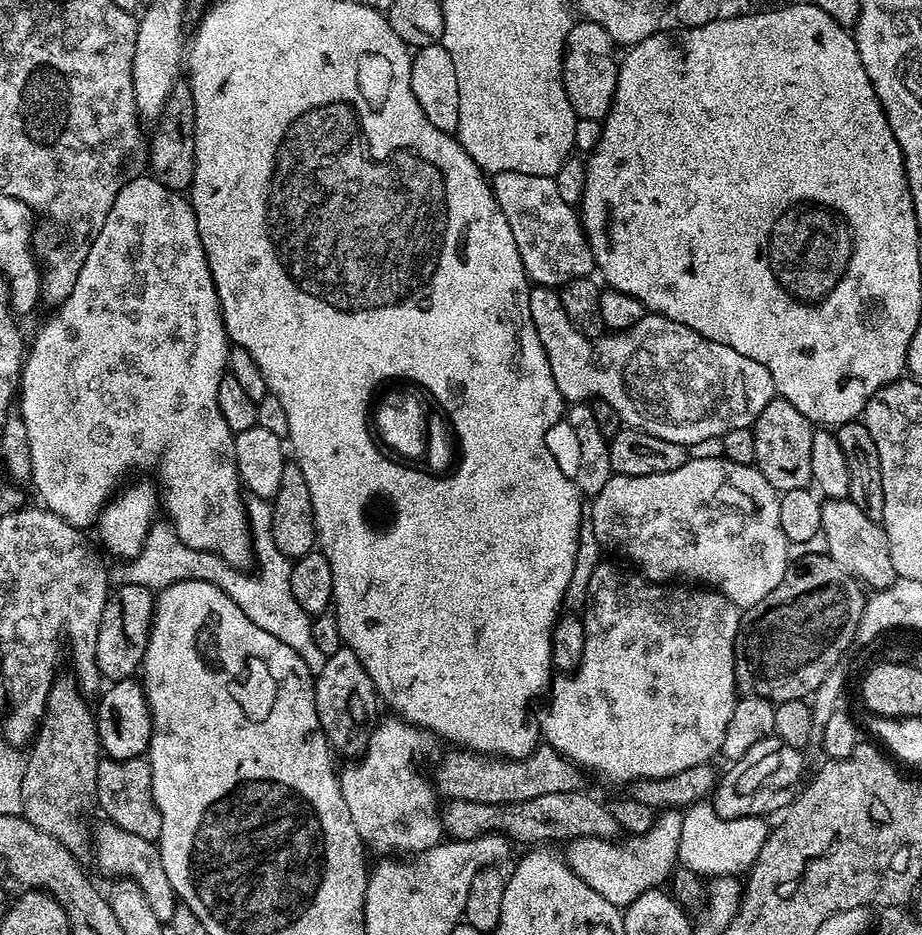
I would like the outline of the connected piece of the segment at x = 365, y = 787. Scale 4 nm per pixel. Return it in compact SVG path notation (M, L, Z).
M391 719L371 729L367 747L356 760L361 759L357 764L339 769L342 798L346 798L354 830L358 830L360 839L371 851L373 848L376 852L384 852L380 854L425 852L442 840L437 789L416 765L416 759L427 746L429 737L399 719Z

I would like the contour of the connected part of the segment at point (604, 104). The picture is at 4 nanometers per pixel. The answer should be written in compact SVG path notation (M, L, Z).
M581 19L575 21L567 35L564 43L563 54L563 86L570 104L574 107L577 119L601 121L608 115L609 106L612 104L614 90L617 88L617 74L619 63L617 57L614 58L615 45L602 26L592 23L589 20Z

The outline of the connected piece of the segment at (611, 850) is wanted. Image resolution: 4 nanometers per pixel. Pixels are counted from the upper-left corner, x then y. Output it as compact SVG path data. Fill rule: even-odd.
M678 808L661 811L653 819L650 830L643 835L629 835L627 838L603 840L587 836L567 841L562 855L568 864L590 886L590 890L598 890L606 902L610 902L621 910L627 908L634 898L659 889L660 884L671 877L680 859L680 839L682 838L682 822L684 812Z

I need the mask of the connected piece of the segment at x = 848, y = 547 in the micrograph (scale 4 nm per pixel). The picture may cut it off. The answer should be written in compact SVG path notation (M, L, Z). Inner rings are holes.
M825 499L822 503L820 530L826 555L838 562L838 566L842 566L842 570L859 580L861 585L875 590L885 588L897 579L893 563L890 561L888 539L883 527L877 521L866 518L866 514L862 514L862 510L858 510L858 506L854 506L852 500Z

